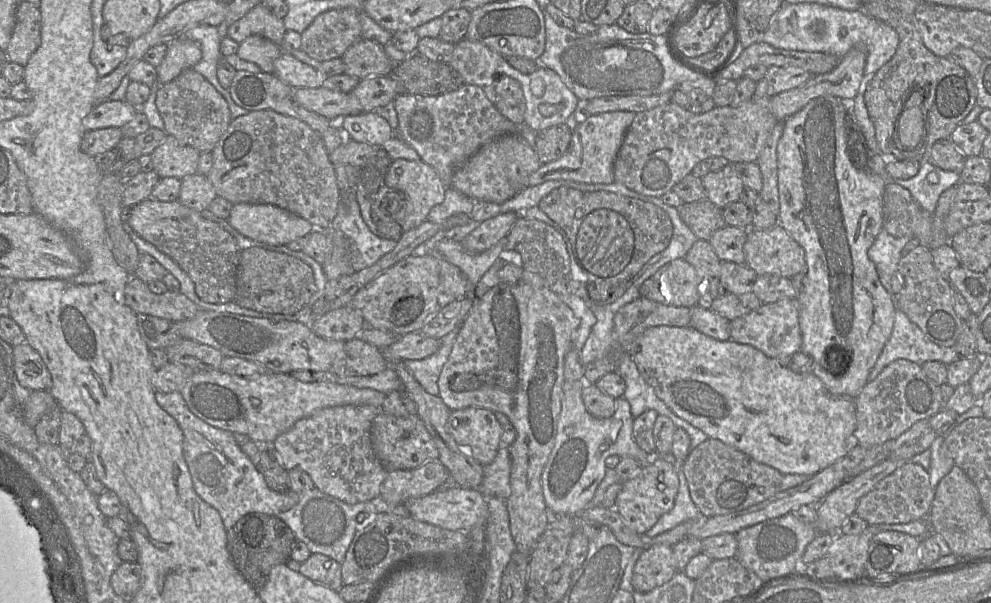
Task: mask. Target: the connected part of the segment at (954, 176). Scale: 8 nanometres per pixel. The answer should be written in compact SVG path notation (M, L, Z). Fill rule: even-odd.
M920 161L918 173L910 179L890 179L909 190L916 202L926 211L933 213L940 195L948 188L963 183L960 174L942 170L929 161Z

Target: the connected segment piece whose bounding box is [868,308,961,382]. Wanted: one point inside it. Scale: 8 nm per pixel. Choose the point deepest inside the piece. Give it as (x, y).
(907, 341)

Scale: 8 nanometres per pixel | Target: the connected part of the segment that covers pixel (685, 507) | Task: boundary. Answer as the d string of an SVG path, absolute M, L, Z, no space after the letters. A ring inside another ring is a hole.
M675 460L673 464L677 469L679 478L679 488L675 498L674 506L670 511L663 514L655 523L655 525L644 534L646 538L653 538L674 528L678 524L696 518L699 514L701 514L698 507L692 501L687 480L681 466L676 464Z

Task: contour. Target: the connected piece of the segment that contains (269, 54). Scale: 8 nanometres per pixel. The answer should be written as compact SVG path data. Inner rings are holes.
M251 35L239 43L236 55L256 64L263 72L274 73L274 63L281 53L282 48L274 42L259 35Z

